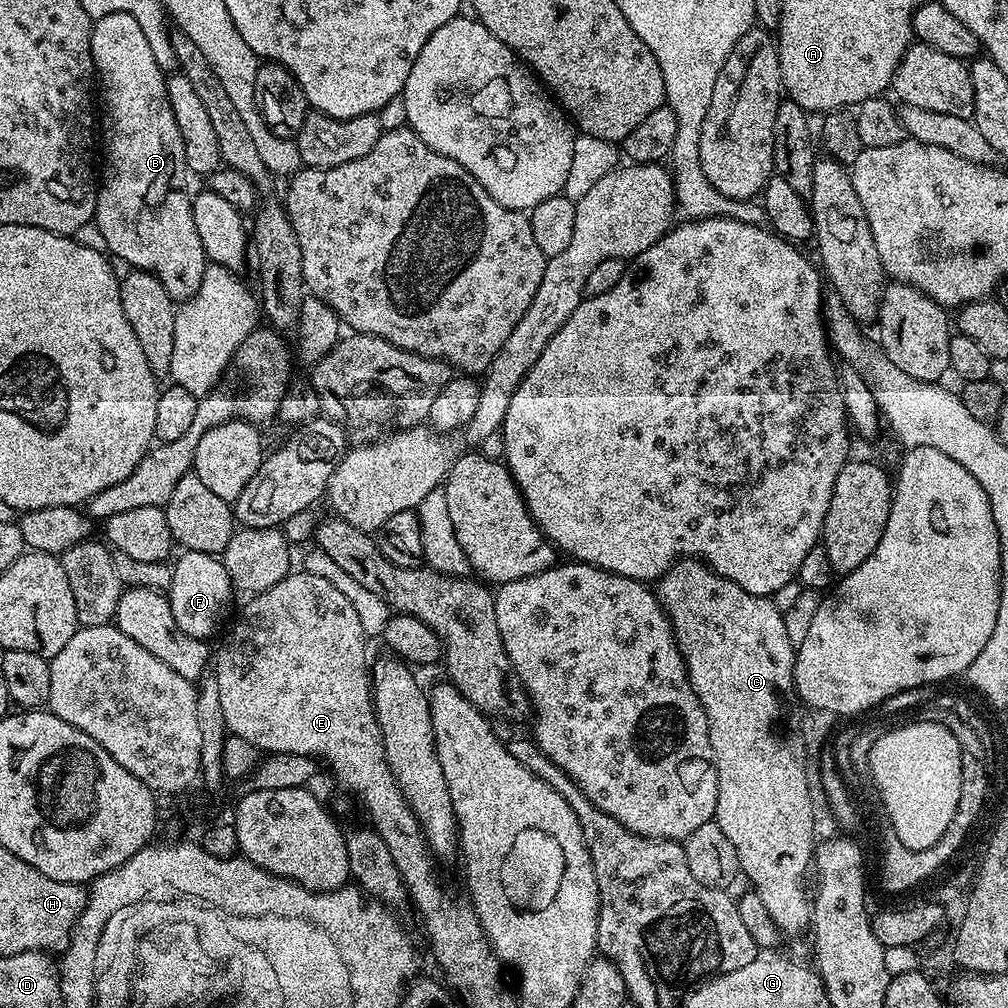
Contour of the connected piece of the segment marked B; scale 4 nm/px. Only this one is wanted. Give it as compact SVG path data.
M119 12L118 14L106 14L105 16L98 16L93 19L92 33L90 34L90 54L92 55L92 67L94 69L95 79L98 81L98 100L104 103L104 173L99 173L98 187L96 189L96 215L94 223L98 230L102 232L103 238L106 240L108 252L118 258L124 258L132 270L139 270L142 272L149 272L152 276L158 278L158 282L162 282L162 286L166 286L166 290L172 295L173 301L187 302L199 290L199 284L203 280L203 274L206 267L206 257L204 254L204 247L202 246L202 238L198 238L198 229L194 227L194 218L192 217L192 201L189 193L184 193L184 176L186 177L186 169L184 167L184 151L182 150L182 134L178 134L178 122L174 122L174 110L170 110L170 102L168 101L168 87L166 85L166 72L158 66L158 62L154 62L154 54L150 50L150 42L146 42L146 34L142 34L142 26L138 26L138 22L134 22L134 18L130 18L130 14Z

